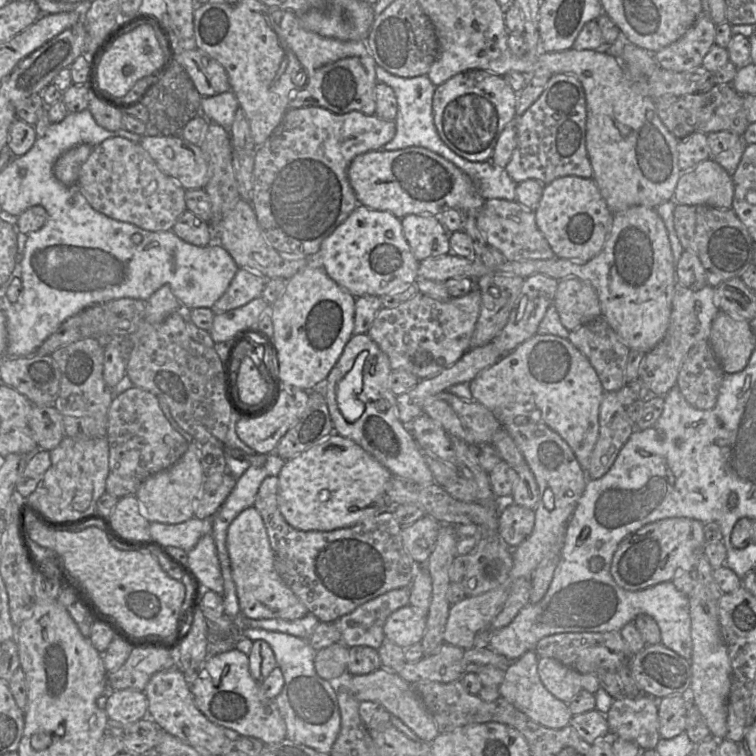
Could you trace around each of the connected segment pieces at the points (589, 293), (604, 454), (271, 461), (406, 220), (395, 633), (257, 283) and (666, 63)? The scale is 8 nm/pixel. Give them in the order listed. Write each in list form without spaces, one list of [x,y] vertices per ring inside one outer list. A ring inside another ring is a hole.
[[[567,277],[558,281],[553,304],[560,322],[572,331],[601,316],[595,289],[586,281]]]
[[[605,392],[599,407],[599,436],[590,455],[587,477],[598,479],[606,474],[621,448],[635,430],[617,392]]]
[[[276,453],[267,455],[267,460],[260,467],[250,466],[242,476],[236,480],[236,484],[226,498],[222,506],[213,516],[211,535],[217,548],[222,577],[230,574],[230,559],[227,550],[228,527],[235,517],[244,509],[254,506],[256,495],[262,481],[268,476],[278,476],[285,460]]]
[[[409,214],[401,218],[403,235],[417,261],[451,252],[449,232],[439,216]]]
[[[410,605],[395,610],[384,623],[385,639],[402,648],[421,642],[426,627],[426,617]]]
[[[239,268],[225,293],[211,308],[214,315],[239,308],[261,297],[266,281],[256,272]]]
[[[702,11],[695,23],[675,42],[653,53],[657,64],[669,71],[681,72],[702,65],[703,58],[715,44],[716,24]]]

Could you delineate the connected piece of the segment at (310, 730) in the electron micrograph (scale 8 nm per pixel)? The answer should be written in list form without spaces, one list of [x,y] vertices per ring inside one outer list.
[[[258,628],[242,630],[242,637],[252,641],[264,640],[272,648],[278,668],[284,676],[284,687],[275,698],[275,704],[286,722],[286,738],[319,752],[329,754],[339,734],[341,715],[337,701],[337,685],[321,678],[314,665],[314,649],[308,640]]]

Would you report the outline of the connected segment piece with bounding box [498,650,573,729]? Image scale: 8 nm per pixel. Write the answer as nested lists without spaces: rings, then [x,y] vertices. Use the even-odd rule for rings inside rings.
[[[529,650],[511,662],[505,670],[503,681],[499,685],[500,696],[535,723],[552,729],[564,728],[570,724],[573,715],[568,704],[557,699],[541,682],[538,674],[538,659],[535,650]]]

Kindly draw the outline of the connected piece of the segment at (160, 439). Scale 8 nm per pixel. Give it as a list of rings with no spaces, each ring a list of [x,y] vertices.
[[[135,386],[113,398],[107,415],[107,440],[109,472],[106,492],[117,498],[135,495],[147,477],[172,466],[189,446],[164,415],[158,397]]]

